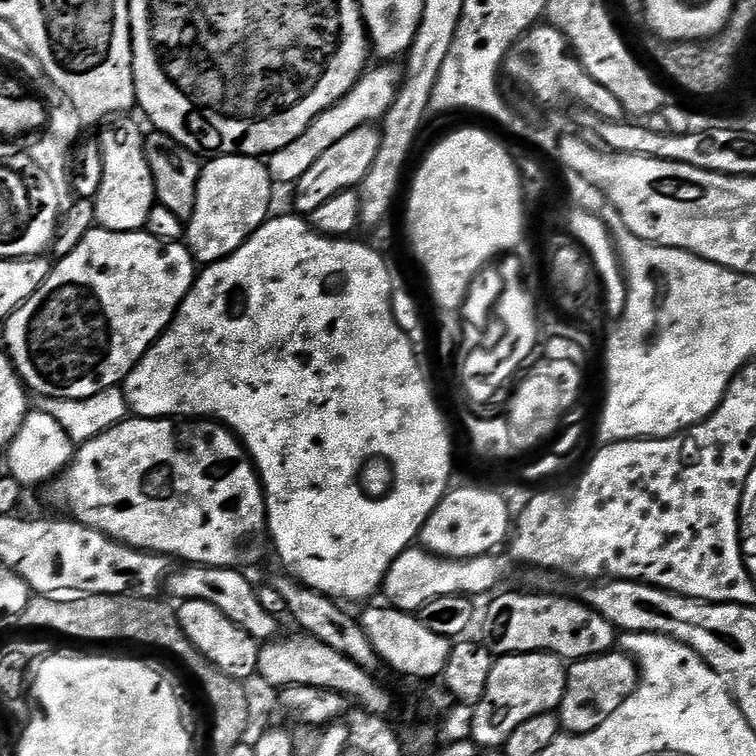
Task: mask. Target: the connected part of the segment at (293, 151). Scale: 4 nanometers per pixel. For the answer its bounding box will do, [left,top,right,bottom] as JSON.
[267,62,402,185]

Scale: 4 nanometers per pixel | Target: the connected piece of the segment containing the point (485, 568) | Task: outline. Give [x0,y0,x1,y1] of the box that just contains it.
[382,546,504,614]

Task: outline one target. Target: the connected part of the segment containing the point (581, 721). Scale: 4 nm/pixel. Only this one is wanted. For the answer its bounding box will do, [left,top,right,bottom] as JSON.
[558,650,640,736]

